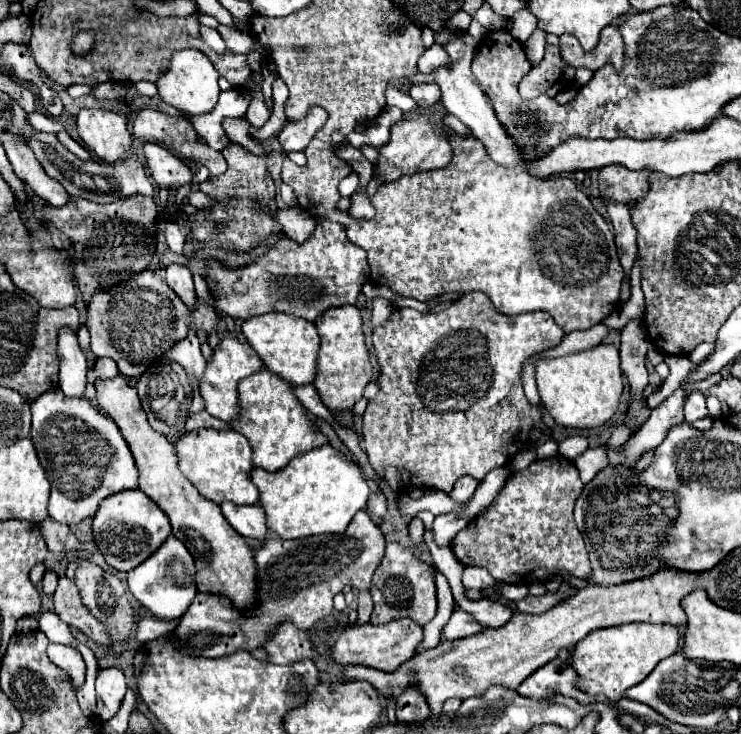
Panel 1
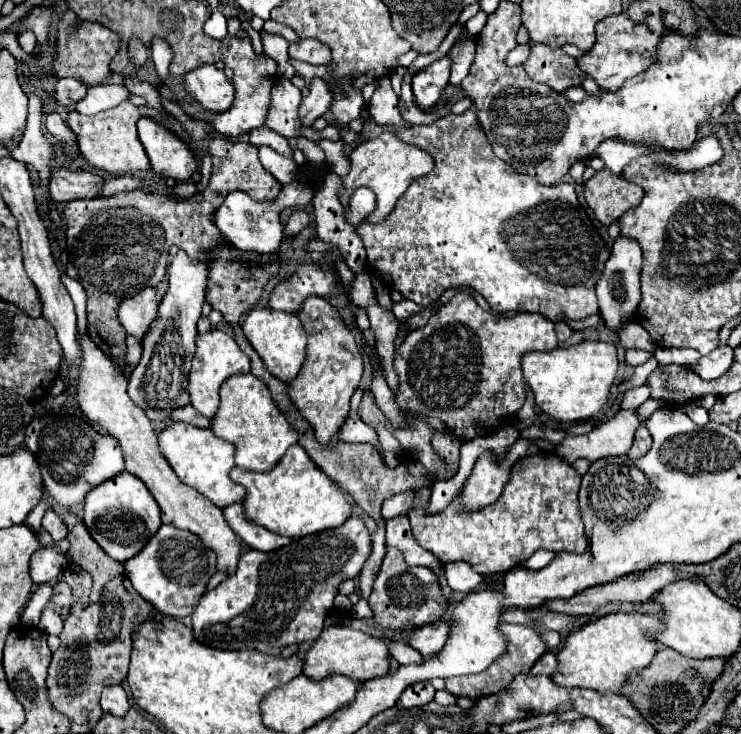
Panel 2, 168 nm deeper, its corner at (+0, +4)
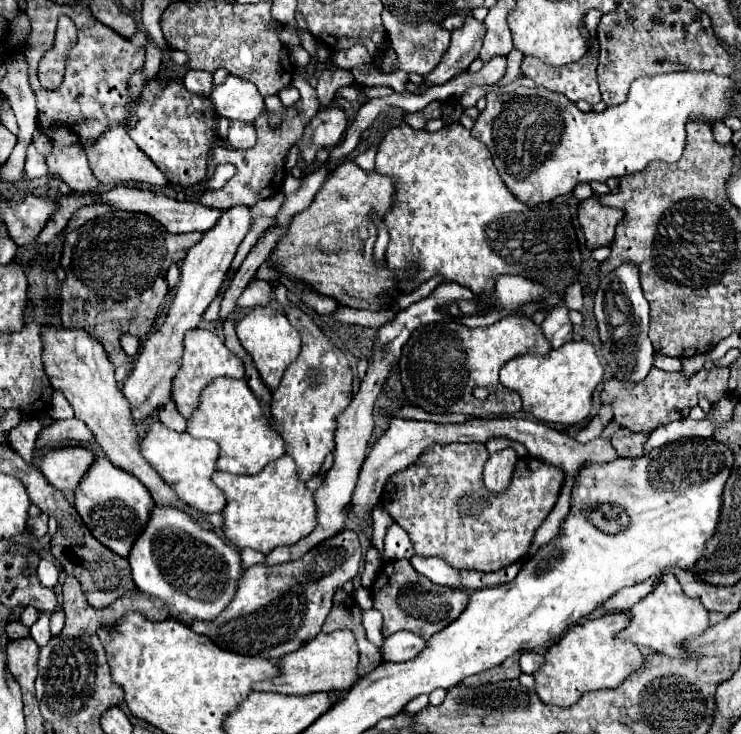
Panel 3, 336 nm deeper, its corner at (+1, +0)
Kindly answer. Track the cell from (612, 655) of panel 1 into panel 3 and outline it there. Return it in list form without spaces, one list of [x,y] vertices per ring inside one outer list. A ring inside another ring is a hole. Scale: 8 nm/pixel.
[[[604,614],[600,618],[584,620],[572,626],[558,644],[550,646],[544,654],[546,662],[536,670],[534,688],[542,702],[550,706],[568,708],[574,706],[584,692],[594,692],[602,688],[616,688],[632,670],[638,670],[644,656],[640,654],[638,646],[632,642],[620,640],[616,634],[628,626],[630,618],[620,614]]]

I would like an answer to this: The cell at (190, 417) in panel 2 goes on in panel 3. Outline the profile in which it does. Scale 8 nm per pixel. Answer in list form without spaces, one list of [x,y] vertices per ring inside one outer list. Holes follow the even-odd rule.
[[[166,402],[158,408],[158,418],[162,424],[166,424],[170,430],[176,430],[176,432],[184,432],[186,430],[186,418],[182,418],[176,410],[176,404],[174,402]]]

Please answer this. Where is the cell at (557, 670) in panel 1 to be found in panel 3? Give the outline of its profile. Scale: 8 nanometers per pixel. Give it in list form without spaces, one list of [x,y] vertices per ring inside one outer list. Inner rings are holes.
[[[526,651],[521,654],[519,659],[520,668],[522,673],[533,674],[542,666],[545,662],[543,655],[533,653],[532,651]],[[534,656],[534,658],[532,658]]]

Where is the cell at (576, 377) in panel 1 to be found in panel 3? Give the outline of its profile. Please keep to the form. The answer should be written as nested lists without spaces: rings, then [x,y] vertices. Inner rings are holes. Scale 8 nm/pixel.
[[[566,342],[558,350],[544,356],[518,356],[506,362],[500,370],[504,388],[514,390],[522,398],[524,412],[550,424],[578,424],[588,418],[592,408],[592,392],[600,384],[604,366],[590,342]]]

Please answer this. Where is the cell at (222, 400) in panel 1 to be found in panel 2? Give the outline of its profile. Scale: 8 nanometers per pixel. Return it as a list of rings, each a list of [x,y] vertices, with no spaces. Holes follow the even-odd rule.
[[[211,330],[211,332],[199,336],[197,338],[197,352],[195,352],[195,358],[193,358],[193,368],[189,372],[189,384],[187,384],[187,390],[191,394],[191,404],[203,416],[213,418],[217,414],[217,408],[219,408],[219,402],[221,402],[221,396],[219,396],[221,384],[237,372],[249,372],[249,368],[251,368],[251,362],[243,354],[243,350],[237,346],[233,336],[229,336],[221,330]]]

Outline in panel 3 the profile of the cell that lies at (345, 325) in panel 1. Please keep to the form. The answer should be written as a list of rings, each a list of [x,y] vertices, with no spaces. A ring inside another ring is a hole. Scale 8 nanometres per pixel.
[[[282,284],[276,288],[276,296],[278,302],[286,306],[288,320],[302,336],[302,352],[288,366],[280,386],[272,392],[270,418],[272,430],[284,440],[286,454],[296,462],[298,478],[306,482],[320,470],[324,458],[334,450],[336,418],[342,414],[342,410],[348,408],[352,400],[352,370],[348,368],[348,360],[344,358],[344,354],[330,344],[330,340],[316,328],[316,324],[312,324],[312,318],[300,308],[290,306],[286,298],[286,288]],[[324,354],[336,354],[338,362],[334,368],[324,366]]]

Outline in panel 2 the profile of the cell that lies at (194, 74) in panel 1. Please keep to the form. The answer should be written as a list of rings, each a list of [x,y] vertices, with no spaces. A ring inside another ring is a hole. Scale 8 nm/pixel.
[[[213,64],[199,66],[185,74],[183,90],[211,112],[225,112],[233,102],[233,84]]]

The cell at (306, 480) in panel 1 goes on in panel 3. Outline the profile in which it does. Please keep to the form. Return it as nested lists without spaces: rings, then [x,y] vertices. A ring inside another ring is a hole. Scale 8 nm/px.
[[[288,456],[268,462],[254,476],[216,472],[212,482],[224,490],[226,506],[222,510],[222,530],[236,548],[252,548],[270,554],[278,546],[296,544],[316,528],[316,504],[312,492],[300,482],[296,466]]]

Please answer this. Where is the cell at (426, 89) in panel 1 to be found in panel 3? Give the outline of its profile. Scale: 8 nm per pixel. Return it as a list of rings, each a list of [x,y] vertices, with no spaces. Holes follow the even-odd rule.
[[[466,16],[464,24],[460,28],[454,28],[450,34],[452,34],[450,48],[446,50],[446,54],[444,54],[440,66],[434,70],[434,74],[428,74],[426,84],[422,88],[418,88],[408,81],[406,90],[422,92],[430,86],[446,84],[450,78],[462,74],[478,58],[480,48],[482,48],[482,38],[486,34],[486,26],[484,26],[484,22],[476,20],[474,16]]]

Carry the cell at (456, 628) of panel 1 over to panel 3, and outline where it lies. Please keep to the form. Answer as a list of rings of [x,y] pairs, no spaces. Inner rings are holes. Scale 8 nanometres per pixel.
[[[396,632],[384,638],[384,644],[380,646],[380,654],[384,662],[406,662],[412,660],[424,646],[426,642],[422,638],[416,638],[416,634]]]

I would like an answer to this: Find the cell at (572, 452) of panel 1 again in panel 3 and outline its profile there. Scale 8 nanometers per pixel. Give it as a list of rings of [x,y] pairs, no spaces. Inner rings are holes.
[[[512,448],[500,450],[488,458],[488,462],[484,466],[484,484],[486,484],[488,492],[504,492],[504,488],[508,486],[508,482],[512,478],[516,460],[518,460],[518,456]]]

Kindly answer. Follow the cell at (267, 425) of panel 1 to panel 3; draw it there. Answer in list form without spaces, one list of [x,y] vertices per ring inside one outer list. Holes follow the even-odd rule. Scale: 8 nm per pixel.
[[[216,378],[200,392],[200,404],[188,418],[188,434],[194,438],[210,438],[218,442],[218,470],[230,474],[256,474],[268,462],[284,456],[282,438],[270,428],[256,396],[246,380]]]

